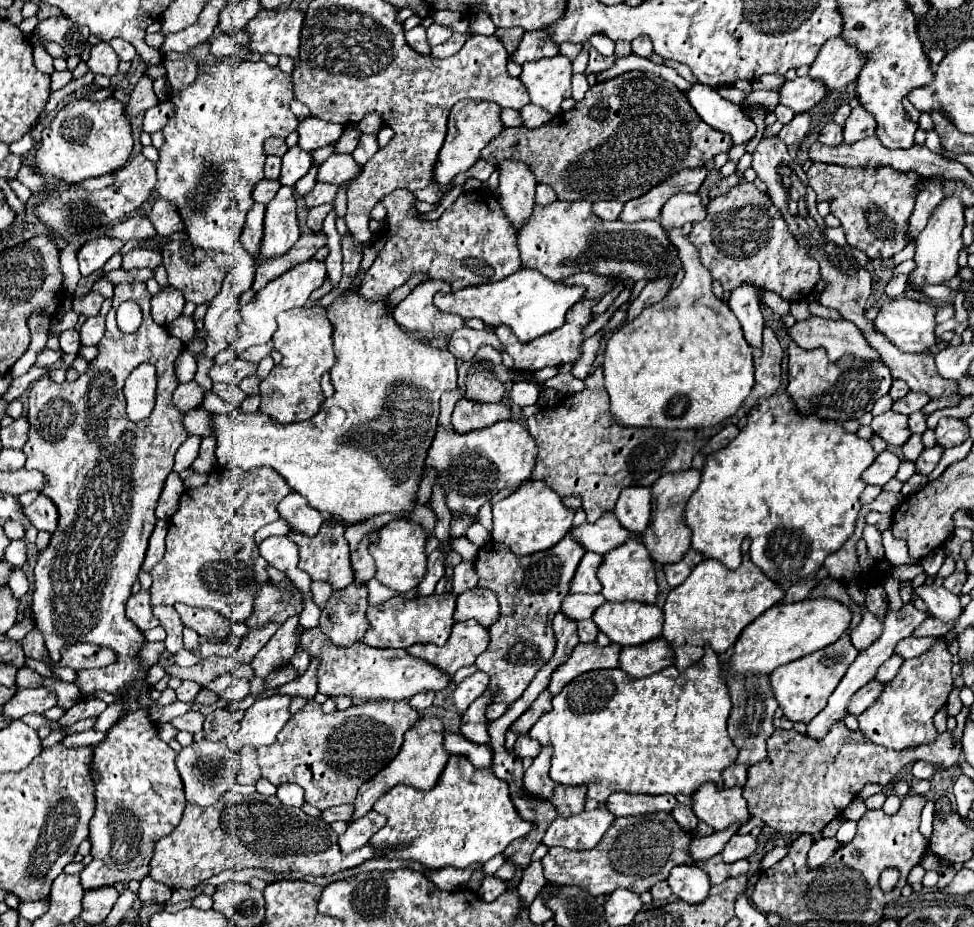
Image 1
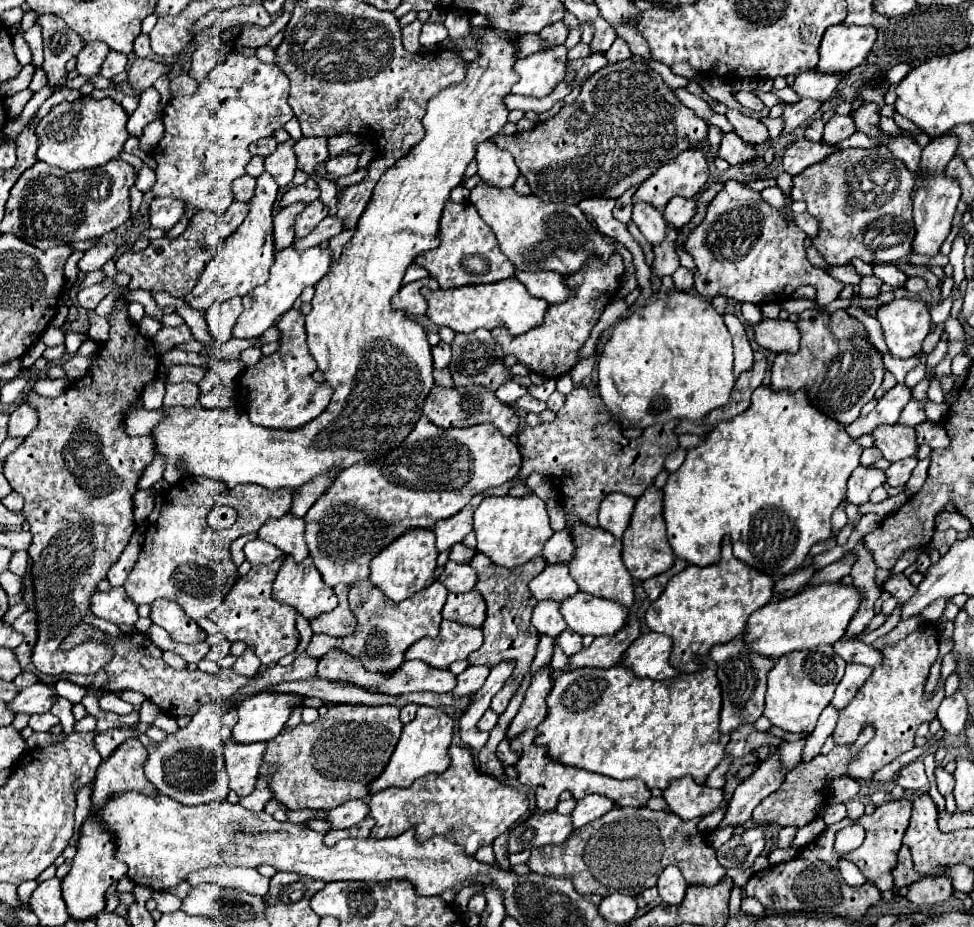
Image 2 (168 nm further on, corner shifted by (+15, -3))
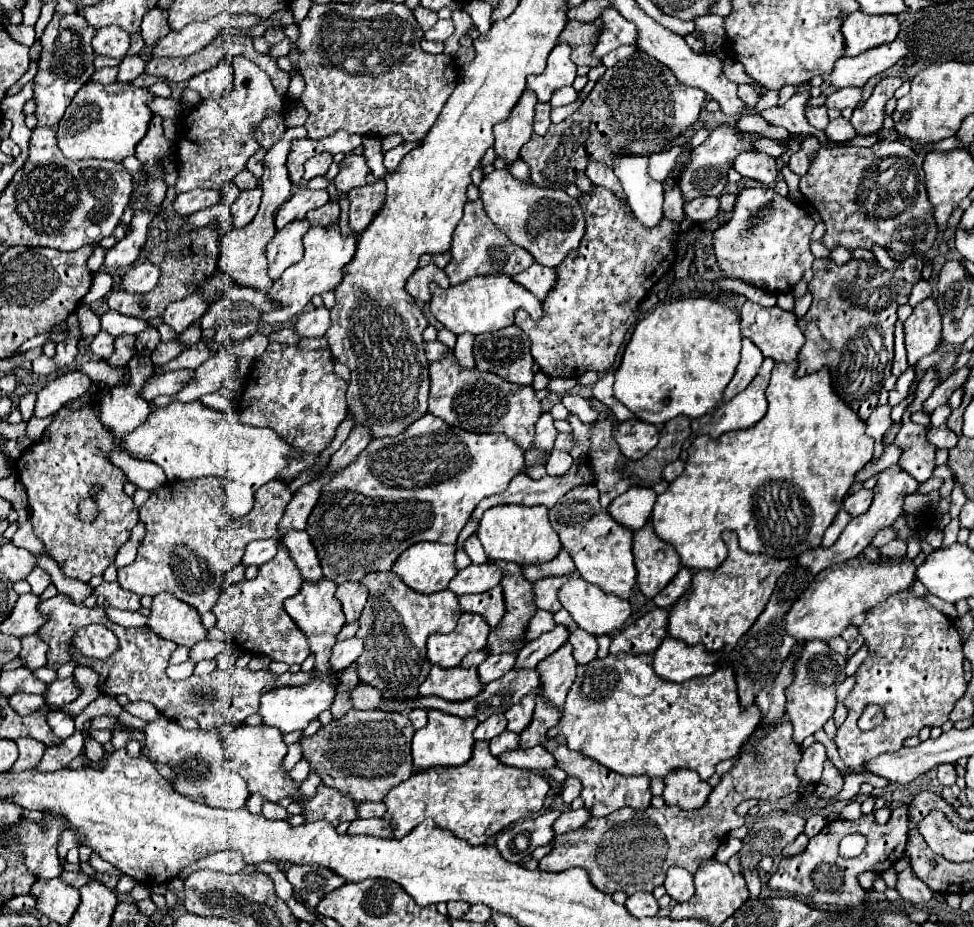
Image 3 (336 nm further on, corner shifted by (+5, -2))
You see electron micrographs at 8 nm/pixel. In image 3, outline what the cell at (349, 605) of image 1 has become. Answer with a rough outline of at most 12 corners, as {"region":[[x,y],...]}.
{"region":[[360,582],[338,584],[346,622],[360,618],[368,590]]}

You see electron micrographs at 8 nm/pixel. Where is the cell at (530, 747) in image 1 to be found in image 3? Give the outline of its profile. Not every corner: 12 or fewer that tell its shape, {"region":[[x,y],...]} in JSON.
{"region":[[544,746],[502,754],[506,766],[548,770],[558,764]]}

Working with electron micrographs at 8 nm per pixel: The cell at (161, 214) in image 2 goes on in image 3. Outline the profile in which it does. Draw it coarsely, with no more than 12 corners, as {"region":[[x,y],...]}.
{"region":[[190,190],[178,194],[174,210],[190,216],[220,204],[220,190]]}

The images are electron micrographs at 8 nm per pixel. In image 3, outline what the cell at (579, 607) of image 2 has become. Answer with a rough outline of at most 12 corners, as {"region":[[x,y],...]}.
{"region":[[576,572],[558,600],[582,630],[608,634],[630,616],[628,600]]}

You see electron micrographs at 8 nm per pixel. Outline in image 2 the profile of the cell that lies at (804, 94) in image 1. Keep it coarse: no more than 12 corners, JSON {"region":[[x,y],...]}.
{"region":[[804,71],[792,89],[798,97],[828,101],[842,75]]}

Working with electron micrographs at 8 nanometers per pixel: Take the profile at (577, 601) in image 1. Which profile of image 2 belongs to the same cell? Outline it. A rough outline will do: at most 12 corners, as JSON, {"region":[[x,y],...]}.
{"region":[[540,601],[532,625],[540,635],[558,637],[568,627],[558,601]]}

